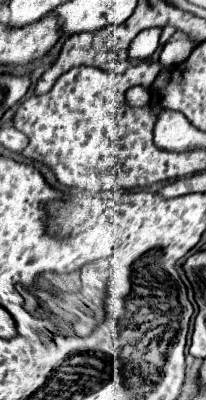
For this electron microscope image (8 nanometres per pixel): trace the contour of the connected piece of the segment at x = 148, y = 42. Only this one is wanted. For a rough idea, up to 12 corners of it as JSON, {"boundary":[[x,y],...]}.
{"boundary":[[160,28],[142,30],[130,44],[130,60],[154,54]]}

